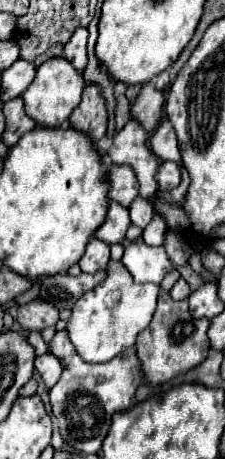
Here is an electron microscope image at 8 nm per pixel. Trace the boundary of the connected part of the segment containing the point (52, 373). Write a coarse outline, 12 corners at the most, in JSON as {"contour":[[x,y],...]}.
{"contour":[[54,354],[38,356],[34,366],[48,388],[60,380],[62,364]]}

